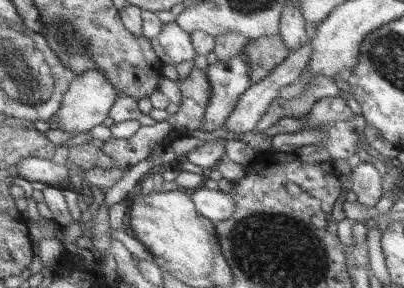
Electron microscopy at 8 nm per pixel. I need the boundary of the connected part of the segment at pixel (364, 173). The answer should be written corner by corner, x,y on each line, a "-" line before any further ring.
360,161
352,168
351,178
353,184
350,190
357,194
356,201
364,207
374,207
384,193
384,178
379,170
368,161

